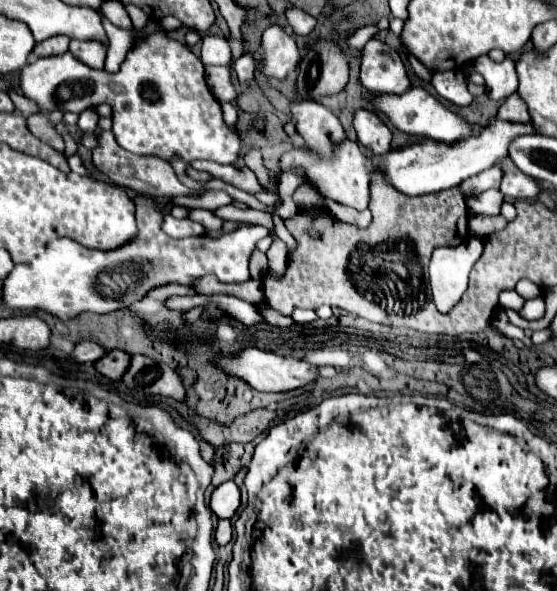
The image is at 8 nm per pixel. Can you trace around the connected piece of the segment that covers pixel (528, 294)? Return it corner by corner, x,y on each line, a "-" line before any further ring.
523,279
521,283
517,283
517,289
515,289
523,299
533,299
533,297
539,297
541,295
541,287
537,287
535,283
531,283
529,279

